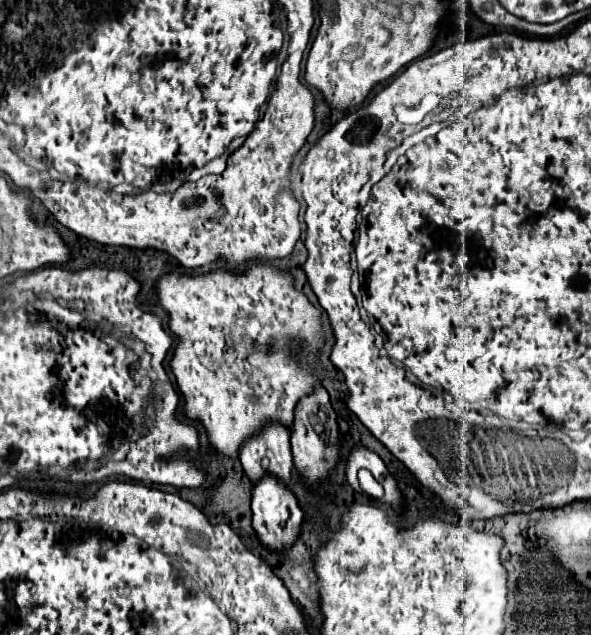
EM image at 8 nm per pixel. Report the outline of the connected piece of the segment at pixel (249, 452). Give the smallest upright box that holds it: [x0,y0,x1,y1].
[240,424,292,486]

